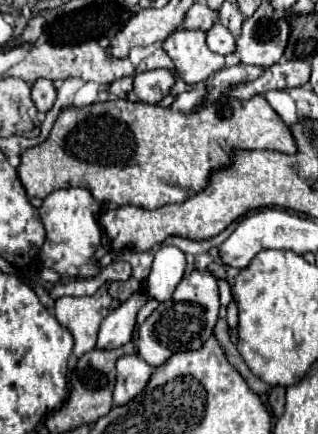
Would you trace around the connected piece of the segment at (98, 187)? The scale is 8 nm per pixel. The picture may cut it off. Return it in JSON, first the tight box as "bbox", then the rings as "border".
{"bbox":[18,95,296,211],"border":[[[254,95],[248,101],[218,101],[216,105],[206,105],[194,113],[180,113],[142,101],[110,99],[80,109],[66,107],[58,115],[48,139],[36,147],[28,147],[20,155],[18,177],[28,197],[46,199],[56,189],[84,187],[98,203],[114,203],[116,207],[134,205],[152,211],[168,203],[182,203],[202,191],[210,171],[230,163],[232,149],[274,149],[294,153],[296,145],[286,123],[262,95]]]}

